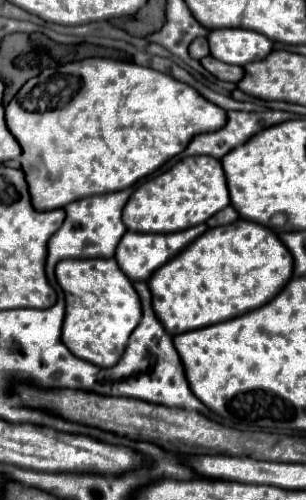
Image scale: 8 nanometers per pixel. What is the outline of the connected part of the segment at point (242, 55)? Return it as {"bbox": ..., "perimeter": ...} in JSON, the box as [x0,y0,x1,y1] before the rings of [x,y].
{"bbox":[208,29,272,65],"perimeter":[[[214,29],[208,35],[212,57],[222,63],[240,65],[260,61],[272,51],[272,41],[248,29]]]}

